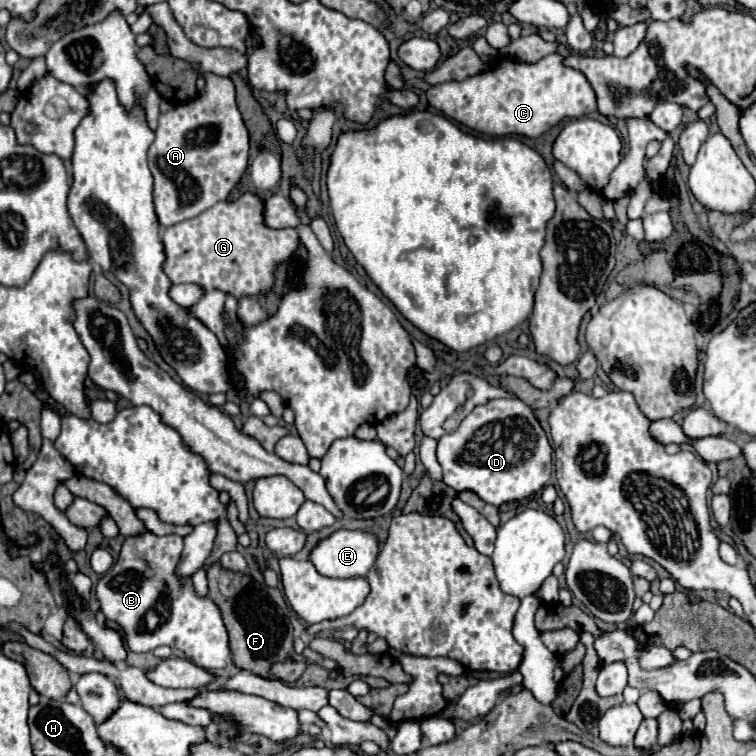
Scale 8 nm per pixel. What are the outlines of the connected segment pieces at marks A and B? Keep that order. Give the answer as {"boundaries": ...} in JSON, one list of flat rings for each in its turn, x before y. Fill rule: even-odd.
{"boundaries":[[[206,75,206,93,192,103,176,105,158,119,156,139,148,149,154,177,154,207,160,227,172,227,224,201,248,165,248,129,236,107,228,77]],[[150,531,136,537,126,537,122,551,112,569,96,585,96,597,100,601,100,611,108,621,116,621,124,641,130,651,152,651,158,645,168,645,184,653,196,665,209,669,216,680,208,689,219,689,240,670,232,660,232,647,228,647,228,631,220,619,220,609,210,597,200,597,194,591,192,579,180,583,176,575,176,563,180,561,180,551,184,539,180,535,158,537],[146,619,166,619,162,625,150,629],[224,669,224,672,214,672]]]}

